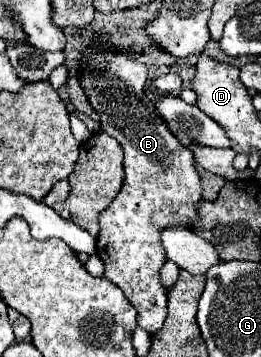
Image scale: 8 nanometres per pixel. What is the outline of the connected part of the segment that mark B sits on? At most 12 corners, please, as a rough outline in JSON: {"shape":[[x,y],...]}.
{"shape":[[104,38],[78,80],[126,178],[100,212],[104,276],[158,332],[160,228],[196,222],[194,154]]}

